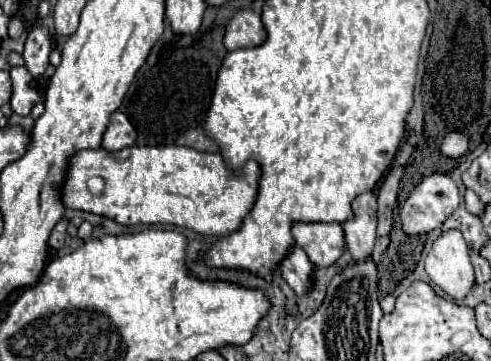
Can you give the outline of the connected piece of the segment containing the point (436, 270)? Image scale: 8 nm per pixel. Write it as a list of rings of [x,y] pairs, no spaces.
[[[450,230],[434,242],[430,254],[426,256],[426,272],[428,272],[430,280],[436,286],[440,286],[450,298],[464,300],[468,296],[468,292],[474,286],[474,266],[470,264],[468,246],[466,246],[466,242],[458,230]]]

